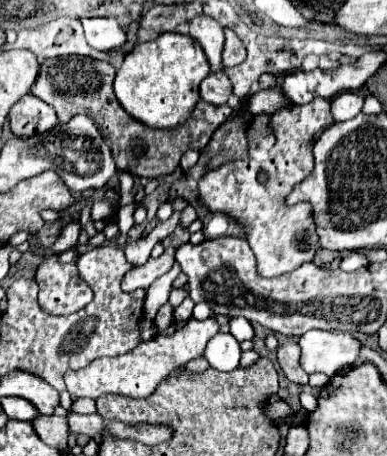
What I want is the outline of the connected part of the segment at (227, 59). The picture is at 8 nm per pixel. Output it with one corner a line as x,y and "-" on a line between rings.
230,28
224,30
224,34
226,34
226,42
224,42
224,52
222,52
222,66
228,68
228,66
242,64
246,60
246,48
242,46
240,38

